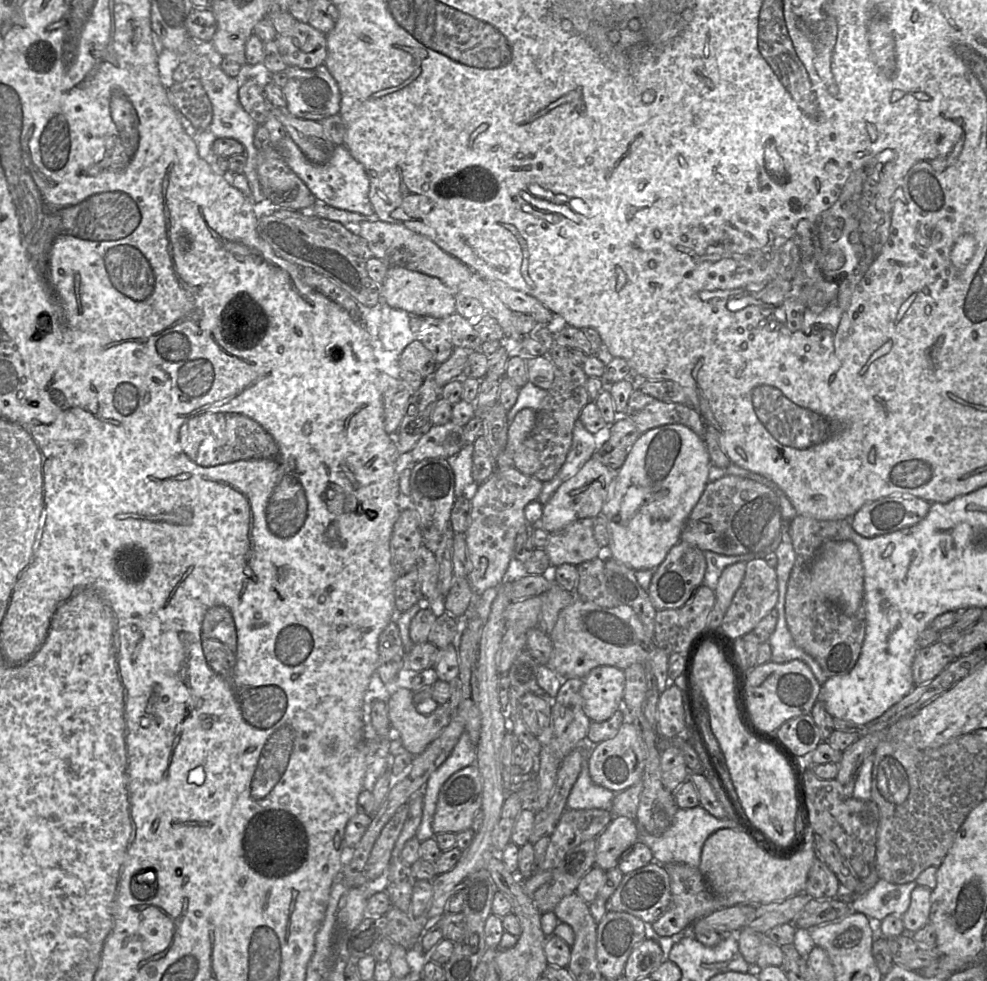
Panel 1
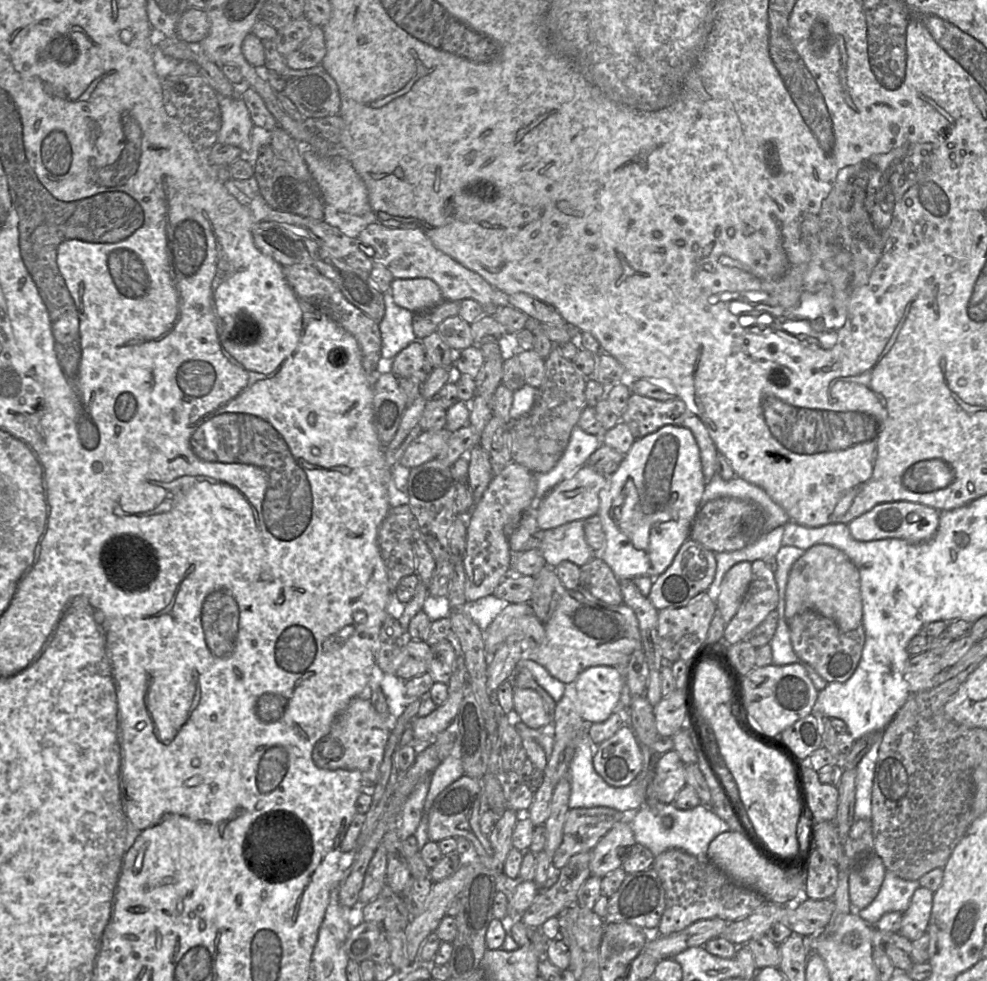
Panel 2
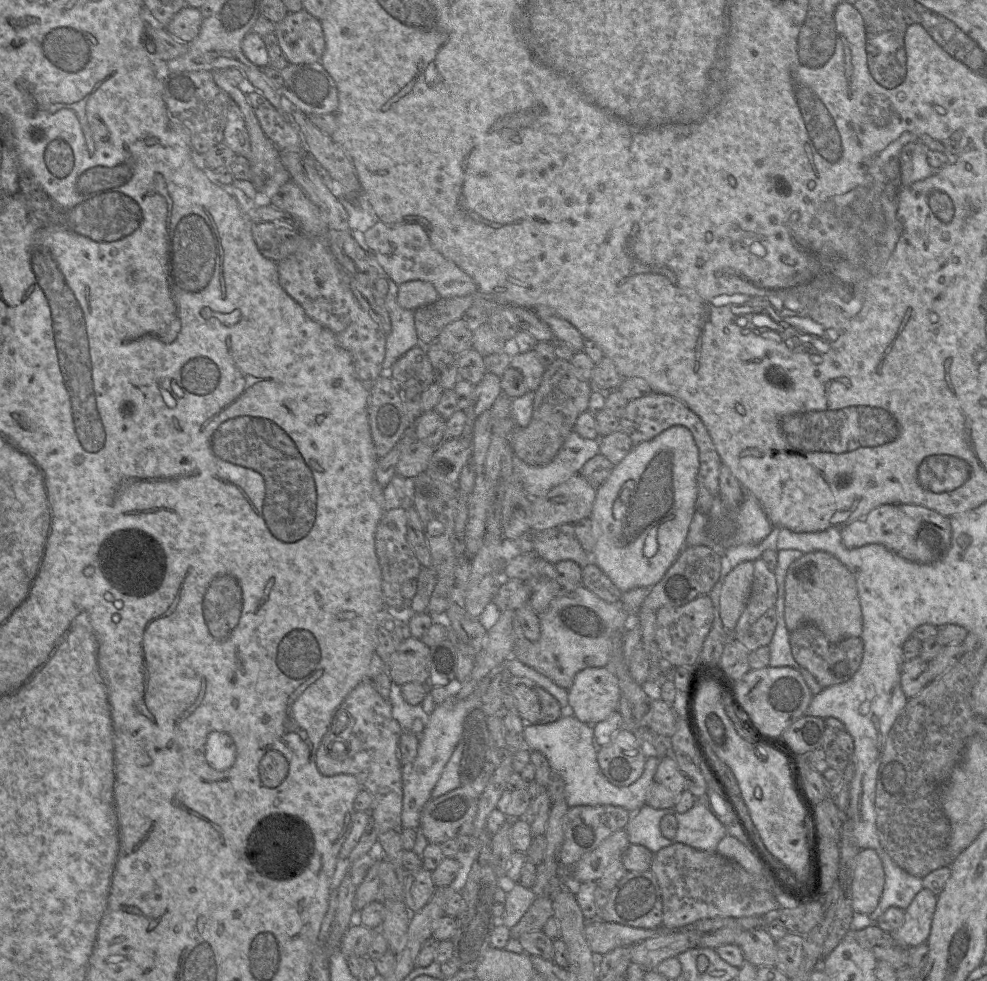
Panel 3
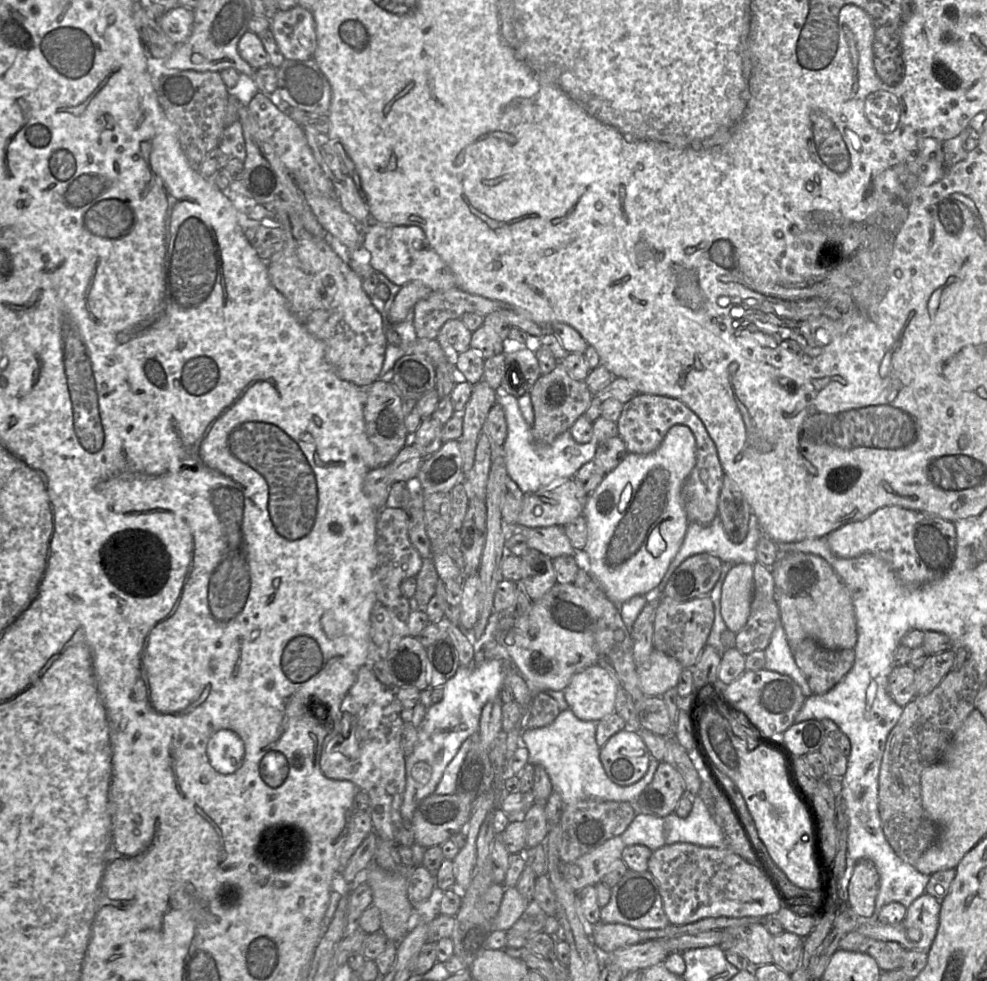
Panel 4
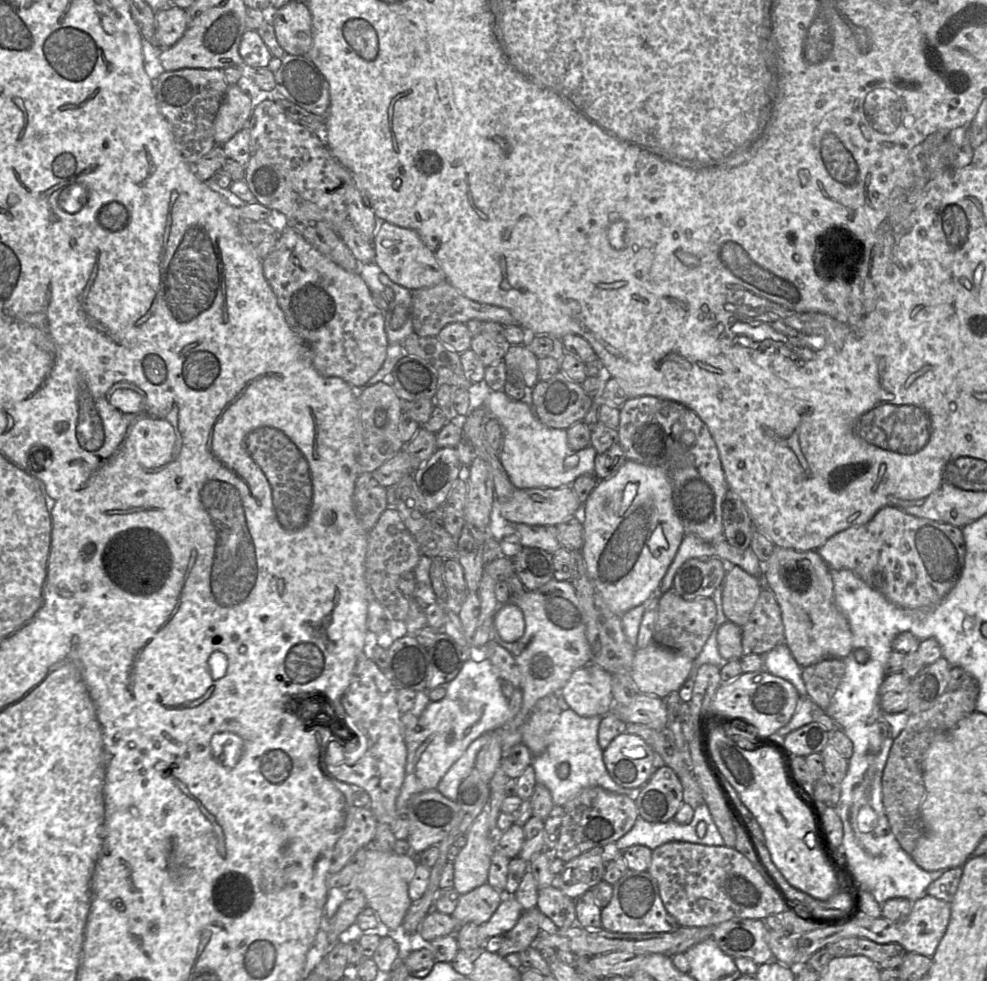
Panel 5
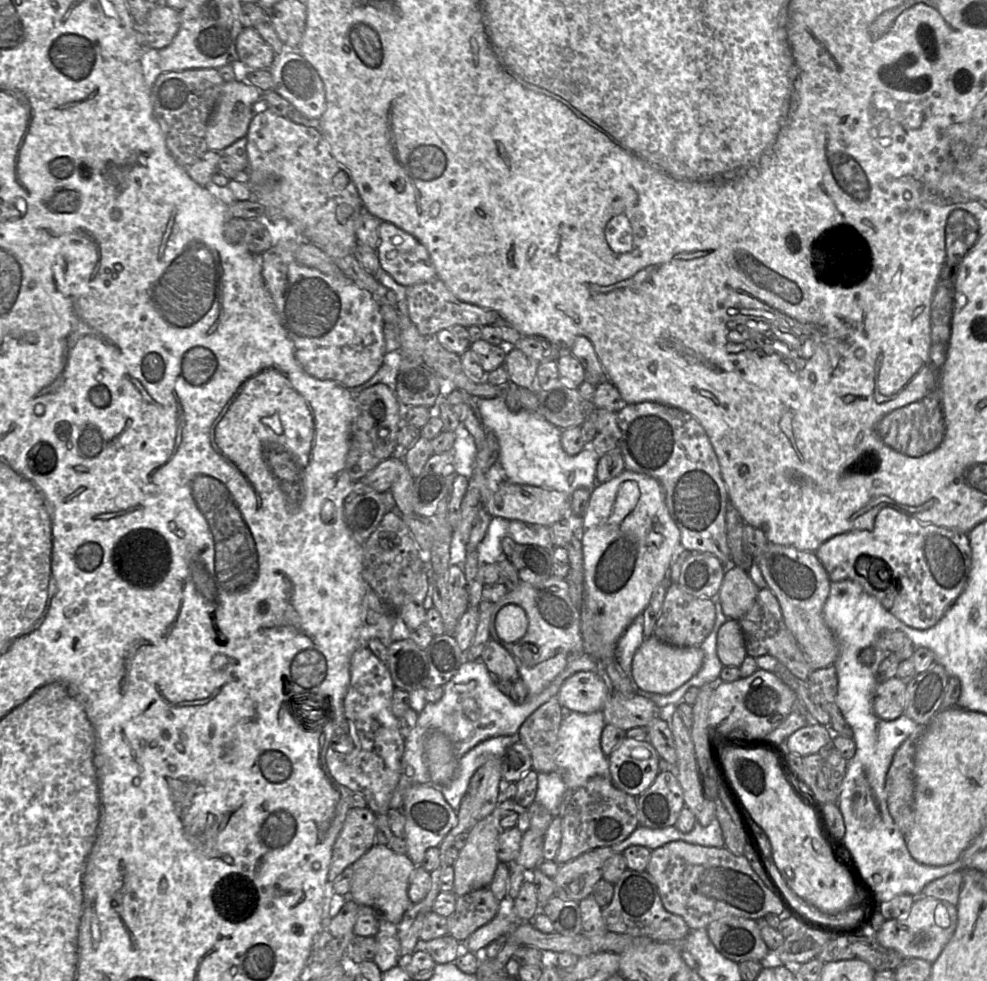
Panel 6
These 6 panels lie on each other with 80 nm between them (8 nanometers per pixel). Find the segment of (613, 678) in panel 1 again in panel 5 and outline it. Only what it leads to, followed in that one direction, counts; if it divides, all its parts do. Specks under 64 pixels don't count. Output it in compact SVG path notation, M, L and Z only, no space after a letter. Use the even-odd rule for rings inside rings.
M589 663L571 674L560 693L579 716L604 716L610 713L614 704L611 683L611 674Z

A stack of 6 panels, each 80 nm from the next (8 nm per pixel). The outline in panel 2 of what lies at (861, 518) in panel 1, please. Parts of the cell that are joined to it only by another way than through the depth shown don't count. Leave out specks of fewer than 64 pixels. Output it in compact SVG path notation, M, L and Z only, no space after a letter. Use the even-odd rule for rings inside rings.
M894 501L877 504L869 511L854 518L848 527L852 537L858 541L873 541L897 538L918 544L930 540L939 526L940 512L933 507L910 501Z

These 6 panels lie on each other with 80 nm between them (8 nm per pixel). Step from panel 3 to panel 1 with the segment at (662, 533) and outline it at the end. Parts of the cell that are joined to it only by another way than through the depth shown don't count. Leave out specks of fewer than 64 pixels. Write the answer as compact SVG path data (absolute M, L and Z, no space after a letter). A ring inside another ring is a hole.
M666 424L641 433L609 487L601 514L607 520L609 556L633 570L655 570L680 539L683 527L707 483L710 456L704 439L683 424Z

